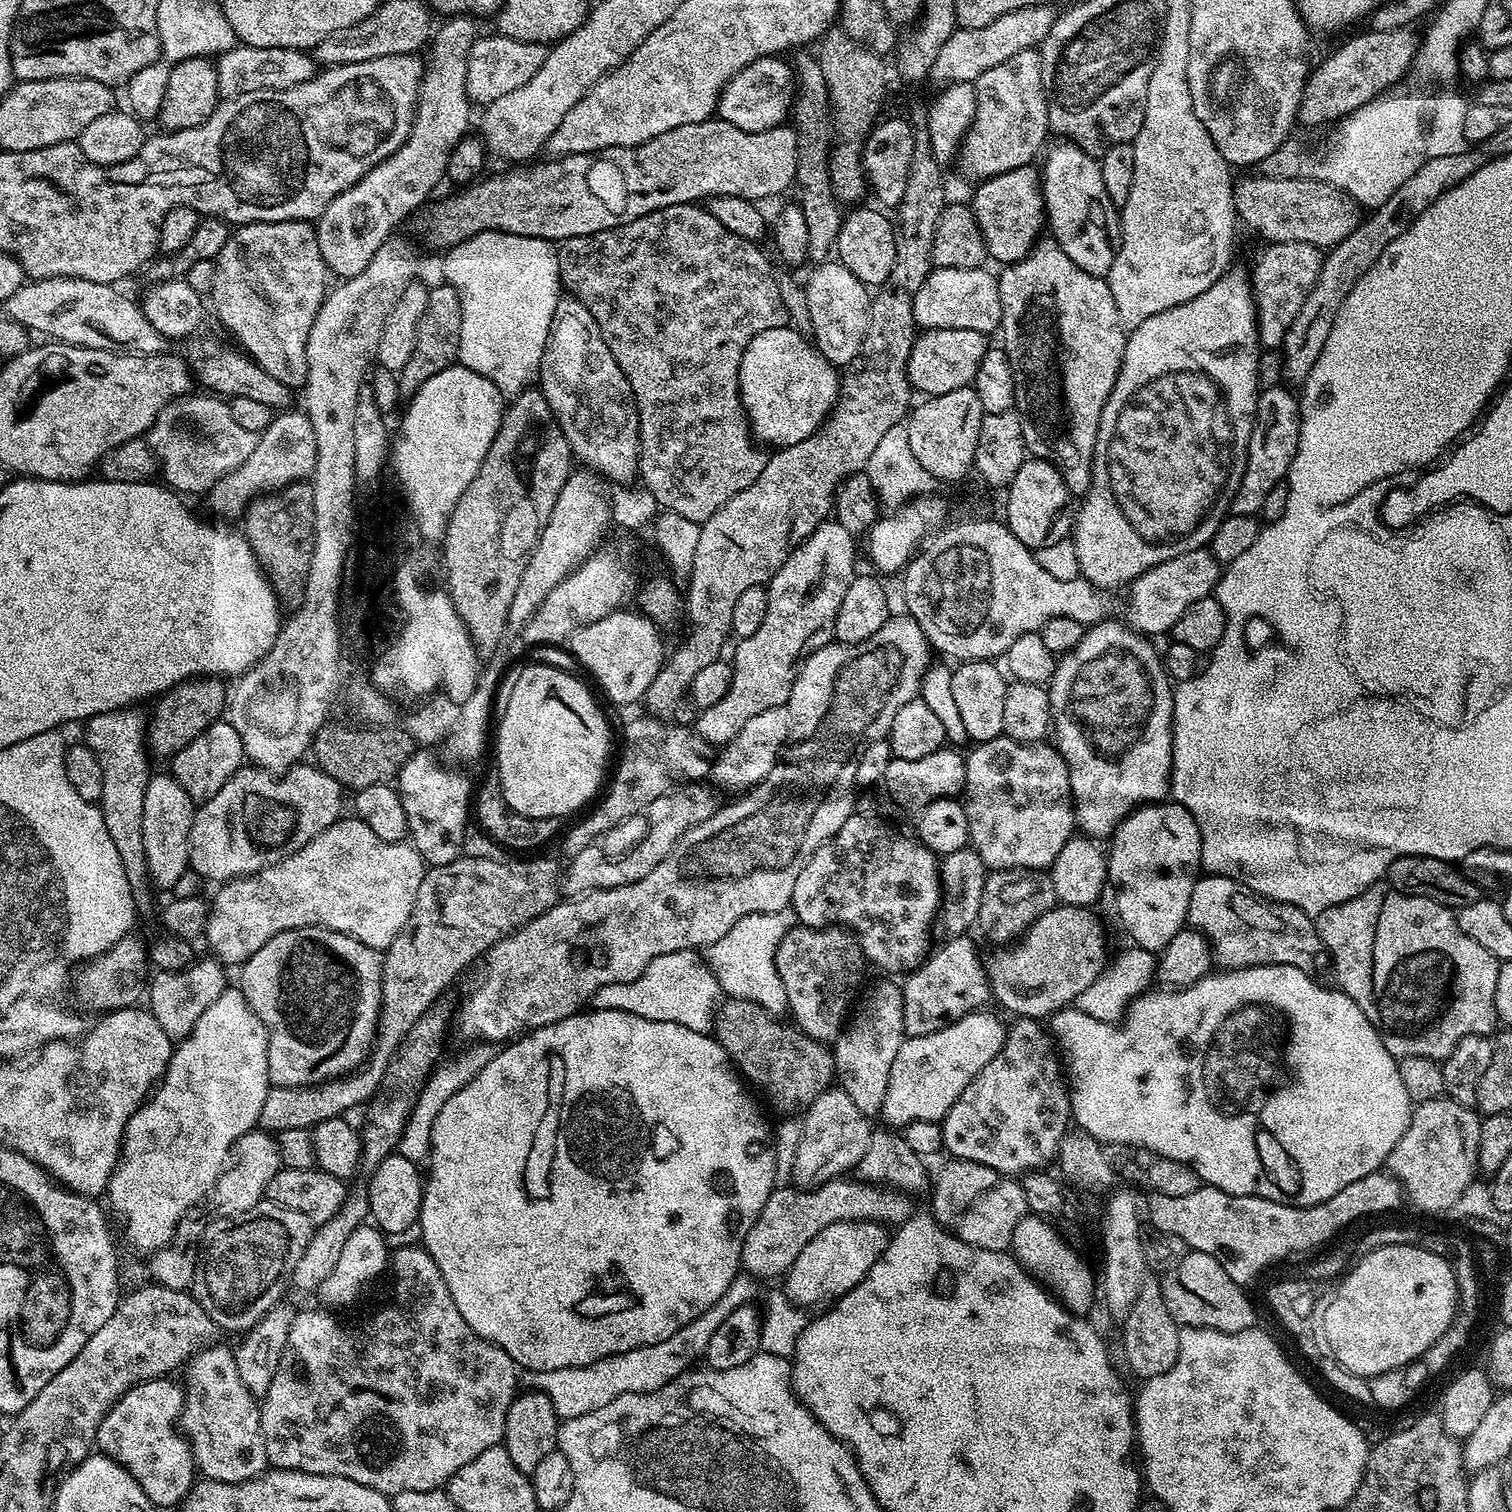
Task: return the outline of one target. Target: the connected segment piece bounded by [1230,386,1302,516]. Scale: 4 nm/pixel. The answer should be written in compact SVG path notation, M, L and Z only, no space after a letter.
M1288 386L1263 389L1256 397L1256 417L1250 434L1246 470L1232 499L1230 509L1234 516L1256 516L1263 510L1263 502L1270 490L1286 480L1300 437L1302 405L1297 393Z

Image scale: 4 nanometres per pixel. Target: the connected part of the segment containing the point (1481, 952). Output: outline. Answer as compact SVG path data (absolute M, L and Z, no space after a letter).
M1381 882L1371 884L1358 898L1350 898L1350 902L1322 910L1314 919L1323 951L1332 955L1339 991L1345 992L1366 1014L1386 1050L1397 1061L1430 1058L1442 1062L1462 1038L1491 1037L1497 1031L1496 987L1501 961L1474 942L1474 938L1462 934L1453 909L1430 898L1402 894L1387 882Z

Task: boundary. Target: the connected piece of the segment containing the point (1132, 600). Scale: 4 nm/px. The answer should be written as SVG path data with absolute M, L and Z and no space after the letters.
M1207 547L1195 548L1186 554L1178 554L1178 558L1170 558L1158 566L1147 568L1127 589L1128 609L1123 619L1129 628L1149 638L1163 632L1171 633L1178 618L1182 618L1182 614L1190 610L1194 602L1215 593L1221 571L1222 565Z

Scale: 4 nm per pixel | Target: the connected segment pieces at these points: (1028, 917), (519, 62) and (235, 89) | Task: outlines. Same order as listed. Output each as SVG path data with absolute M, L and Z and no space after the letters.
M1001 868L988 872L986 882L982 886L982 906L978 906L978 918L976 924L984 931L988 940L993 940L993 945L1008 946L1020 939L1028 927L1035 920L1042 918L1051 908L1057 907L1058 901L1054 894L1054 882L1047 871L1035 868Z
M499 34L481 35L472 44L472 52L468 55L468 73L466 74L466 90L469 101L473 105L487 106L494 98L502 98L502 94L510 94L510 90L518 90L518 86L526 86L538 70L542 70L542 62L546 62L548 48L534 42L522 42L514 38L506 38Z
M235 46L215 61L221 97L250 94L254 90L286 90L311 80L318 65L307 51L298 48L250 48Z

